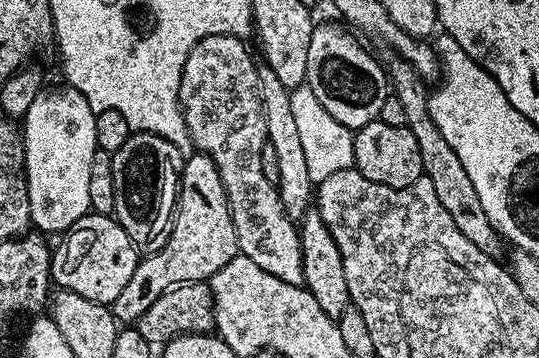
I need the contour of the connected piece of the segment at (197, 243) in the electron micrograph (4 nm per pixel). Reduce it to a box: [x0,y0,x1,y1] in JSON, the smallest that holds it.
[111,152,238,324]

